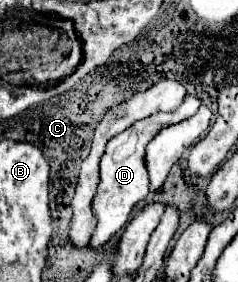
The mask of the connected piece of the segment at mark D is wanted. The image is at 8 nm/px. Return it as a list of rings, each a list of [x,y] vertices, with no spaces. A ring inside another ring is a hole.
[[[187,94],[185,102],[177,110],[173,110],[173,112],[157,112],[157,114],[145,118],[145,120],[139,120],[137,124],[133,124],[131,128],[127,128],[125,132],[113,136],[107,142],[105,154],[101,158],[101,164],[99,164],[99,188],[97,188],[93,206],[91,206],[93,212],[95,212],[95,218],[97,218],[97,226],[95,226],[95,232],[93,232],[91,242],[89,242],[91,248],[105,246],[129,222],[131,212],[137,206],[137,202],[147,198],[147,194],[149,194],[149,178],[147,178],[147,170],[145,170],[145,164],[143,164],[145,146],[155,138],[155,134],[161,128],[177,124],[181,120],[187,120],[189,116],[193,116],[199,110],[199,106],[201,106],[201,102],[195,96]]]

